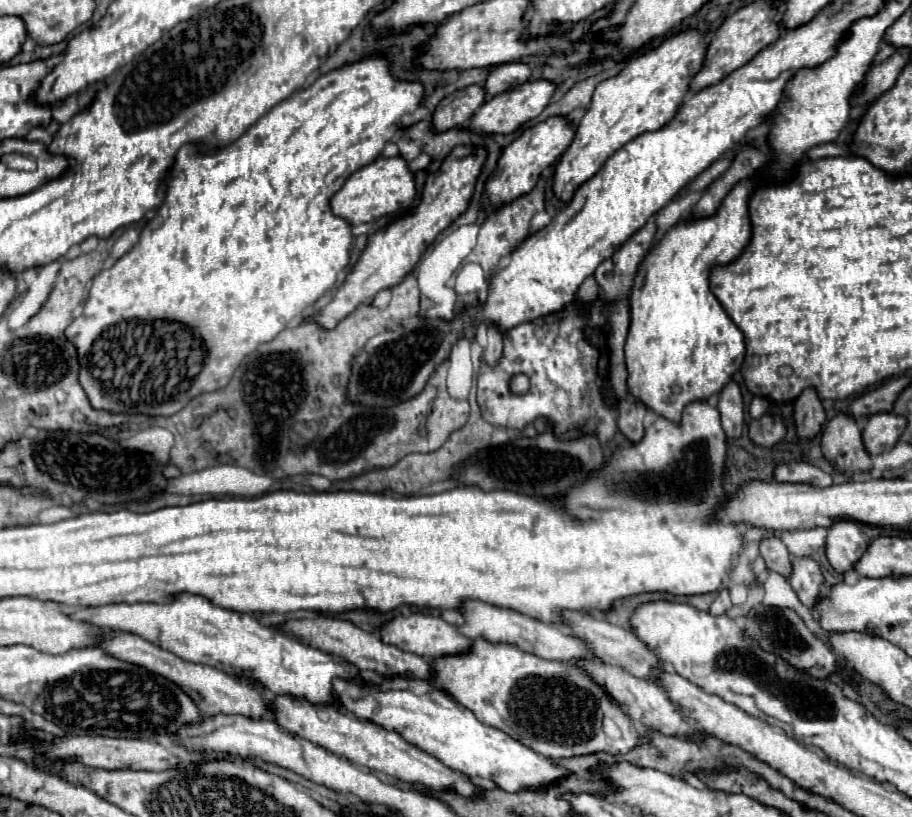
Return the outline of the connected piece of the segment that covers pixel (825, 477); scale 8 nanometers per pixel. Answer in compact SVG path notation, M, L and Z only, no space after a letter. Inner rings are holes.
M798 461L798 463L790 463L790 465L778 465L774 469L774 481L780 483L808 483L808 485L816 485L816 487L828 487L832 485L832 477L828 473L824 473L822 469Z

